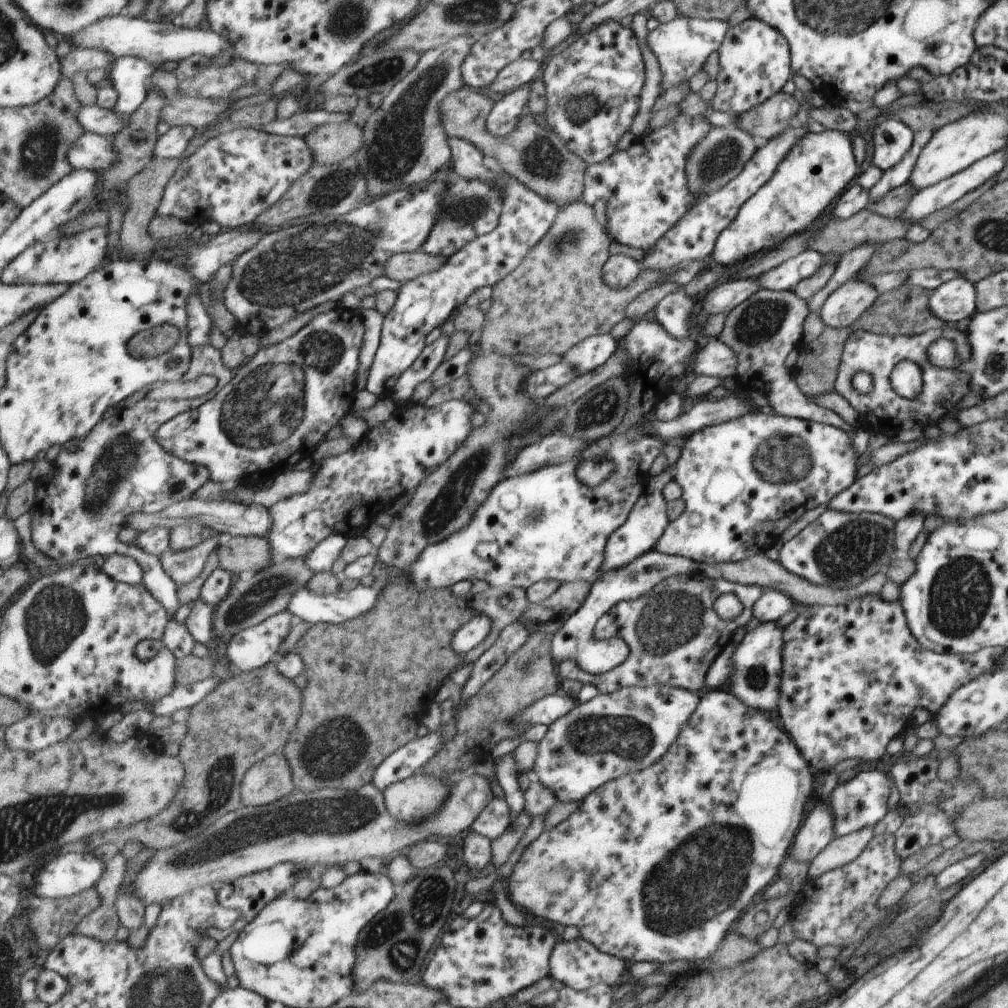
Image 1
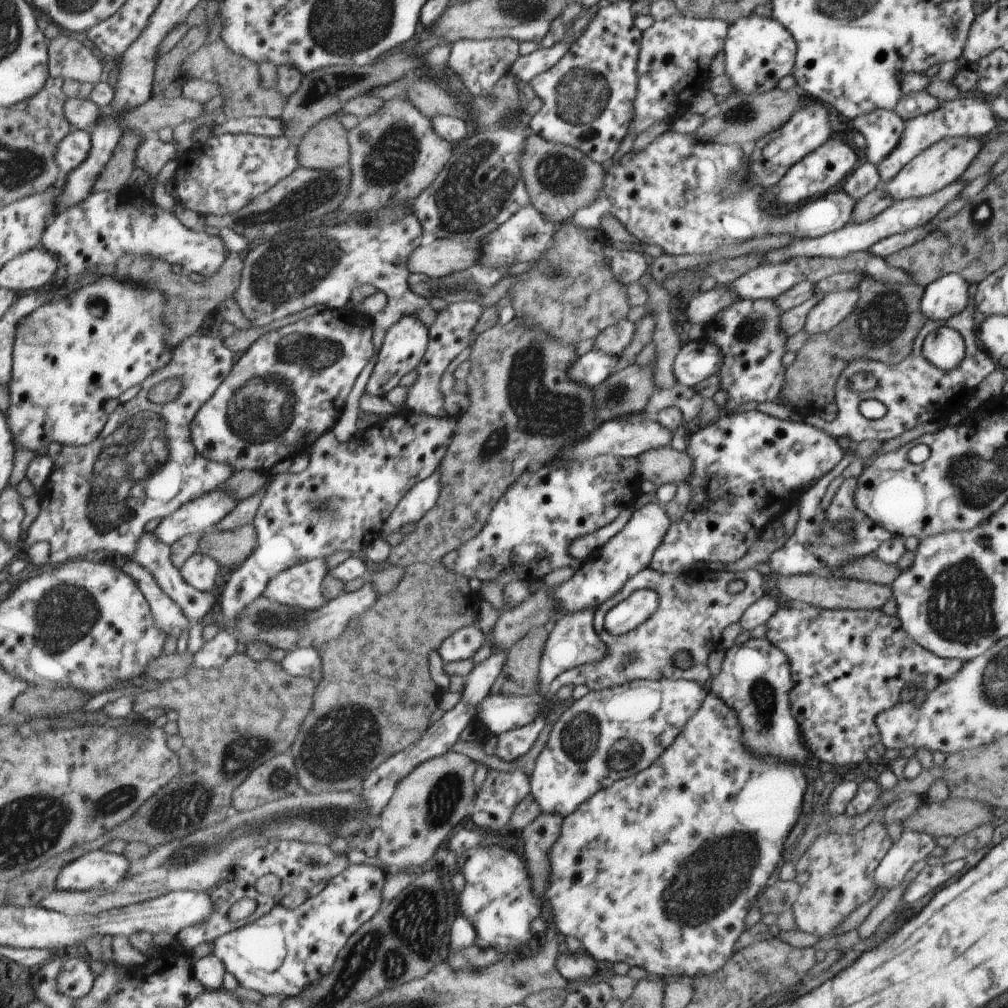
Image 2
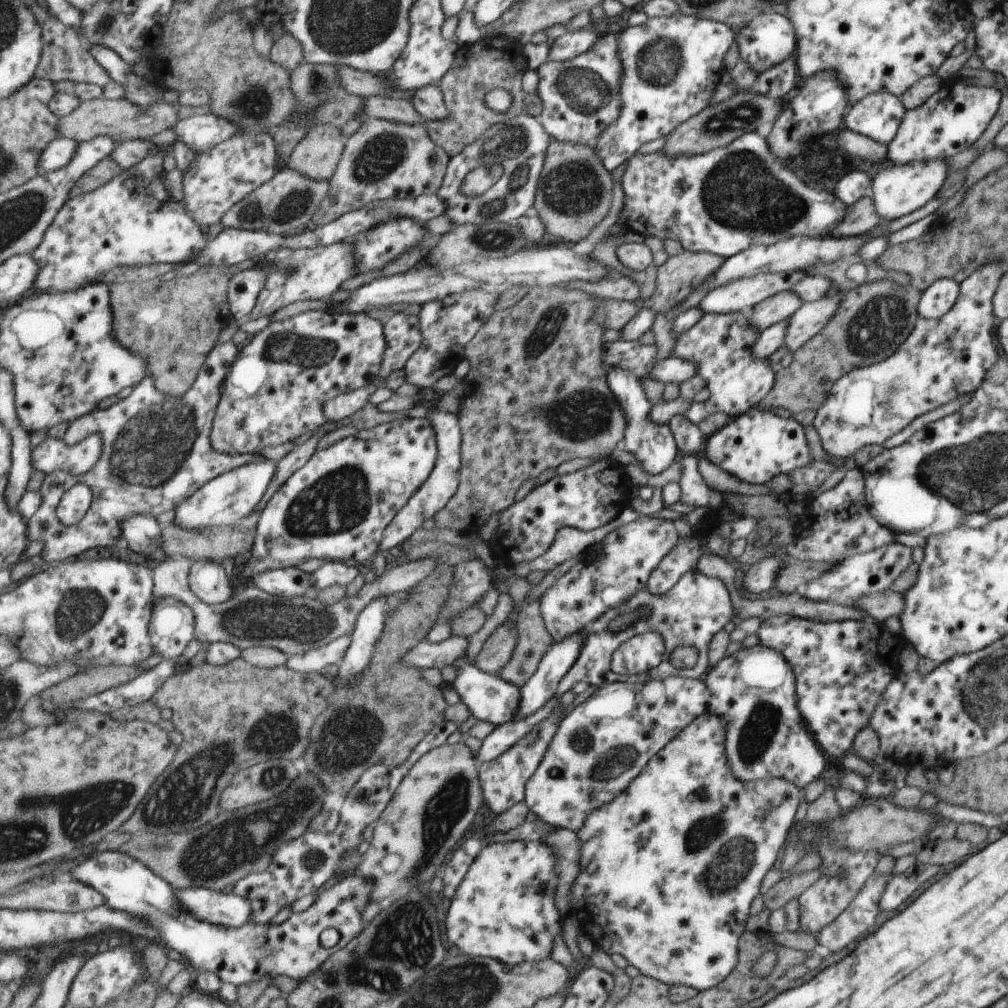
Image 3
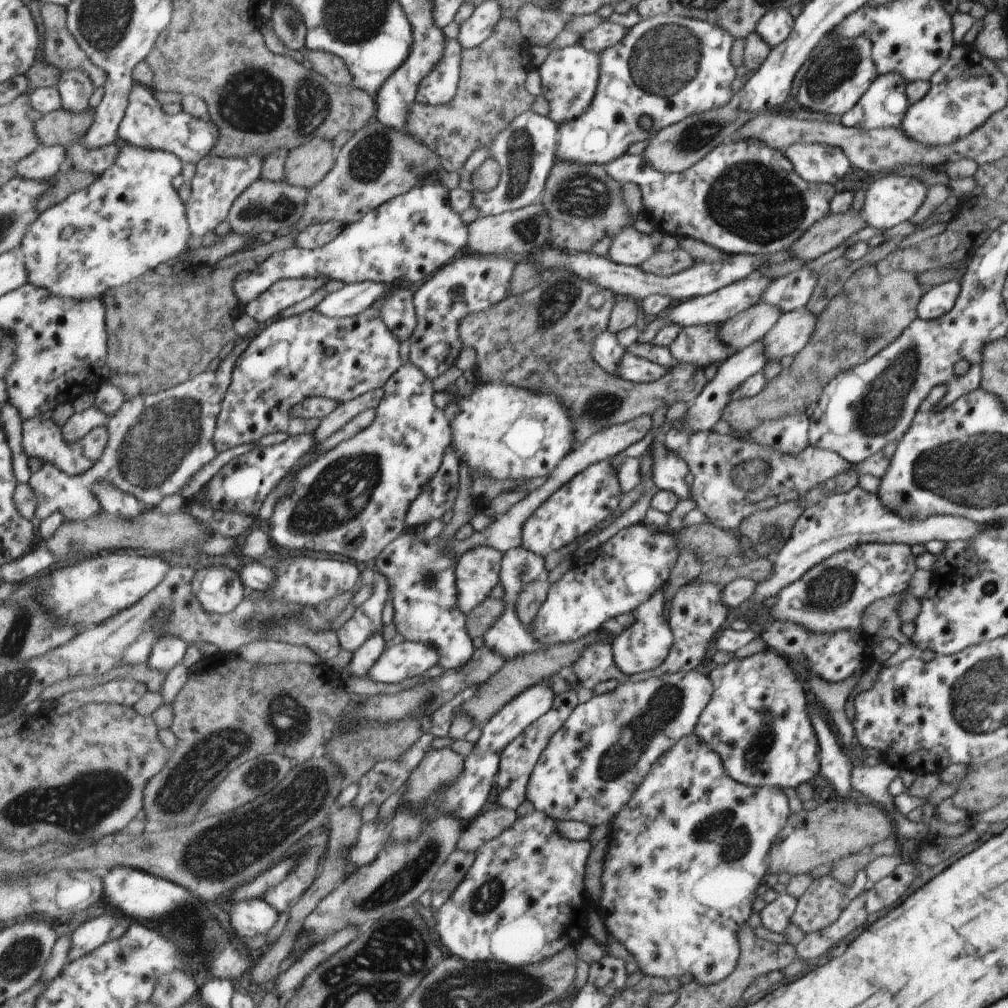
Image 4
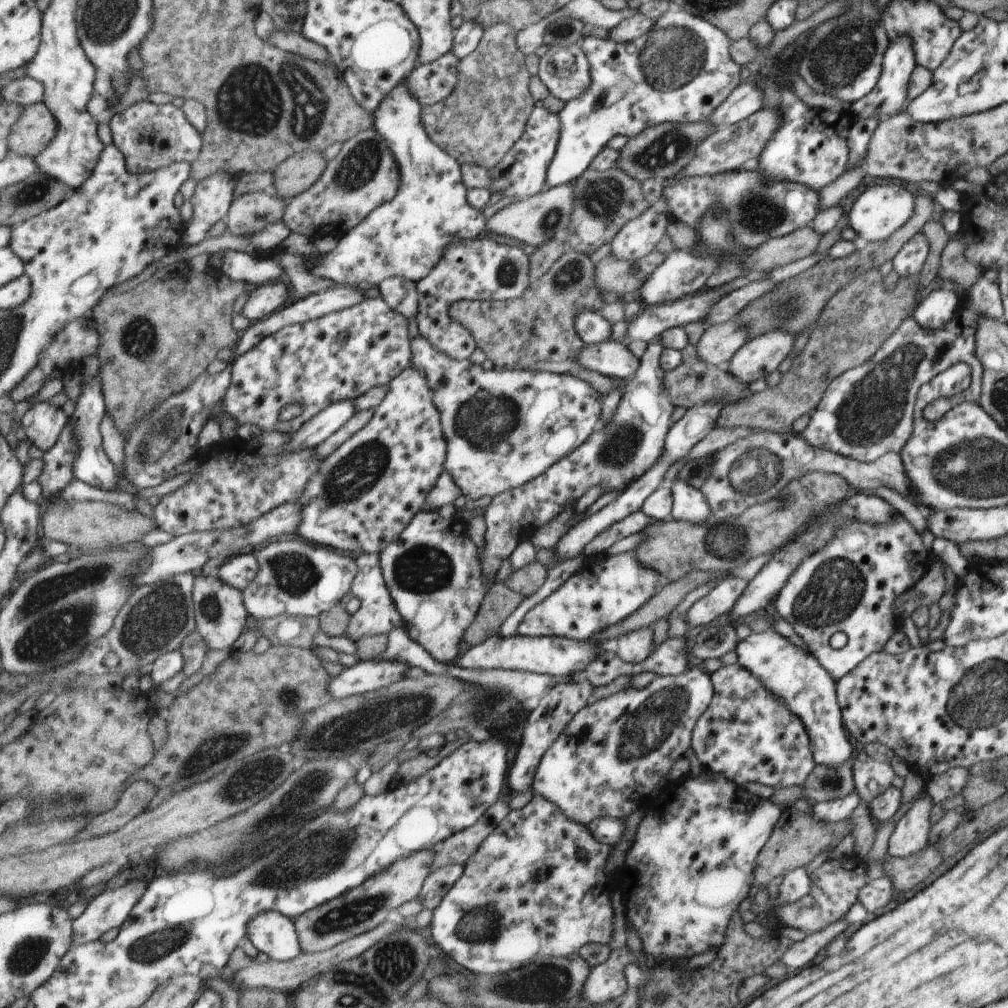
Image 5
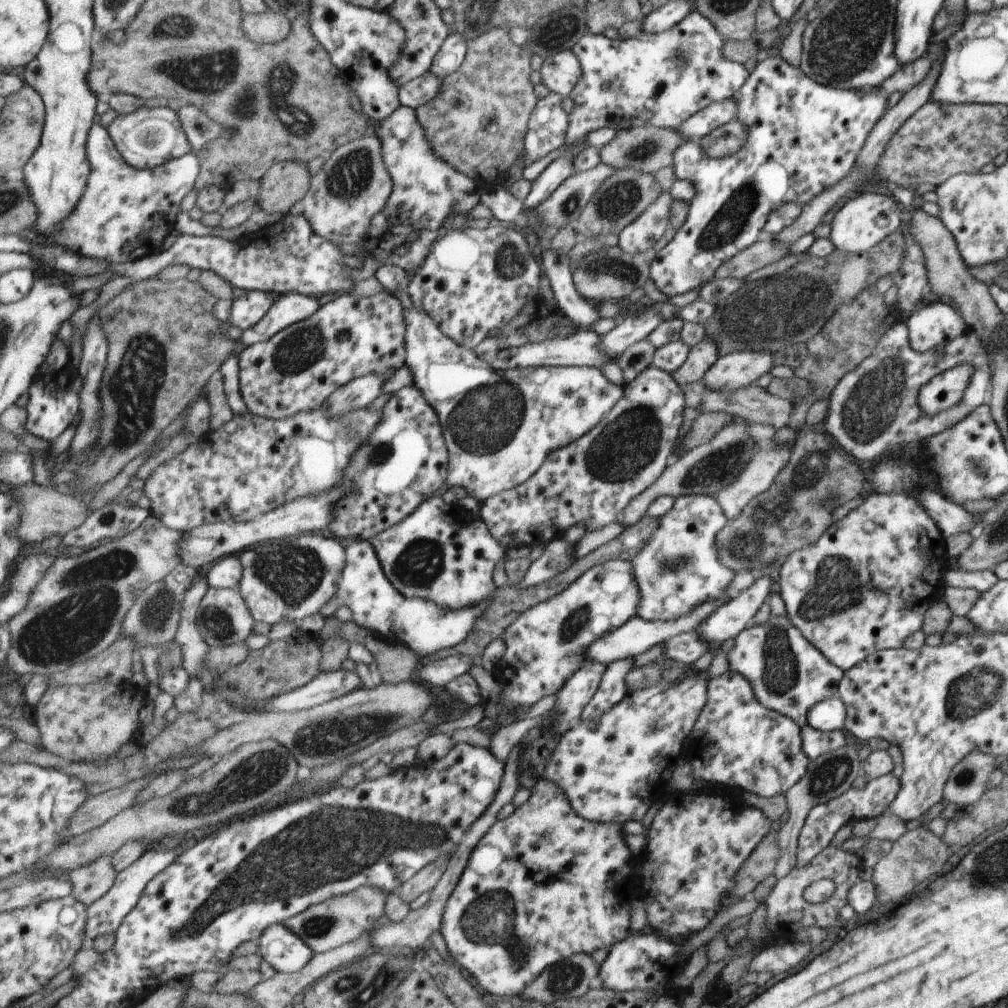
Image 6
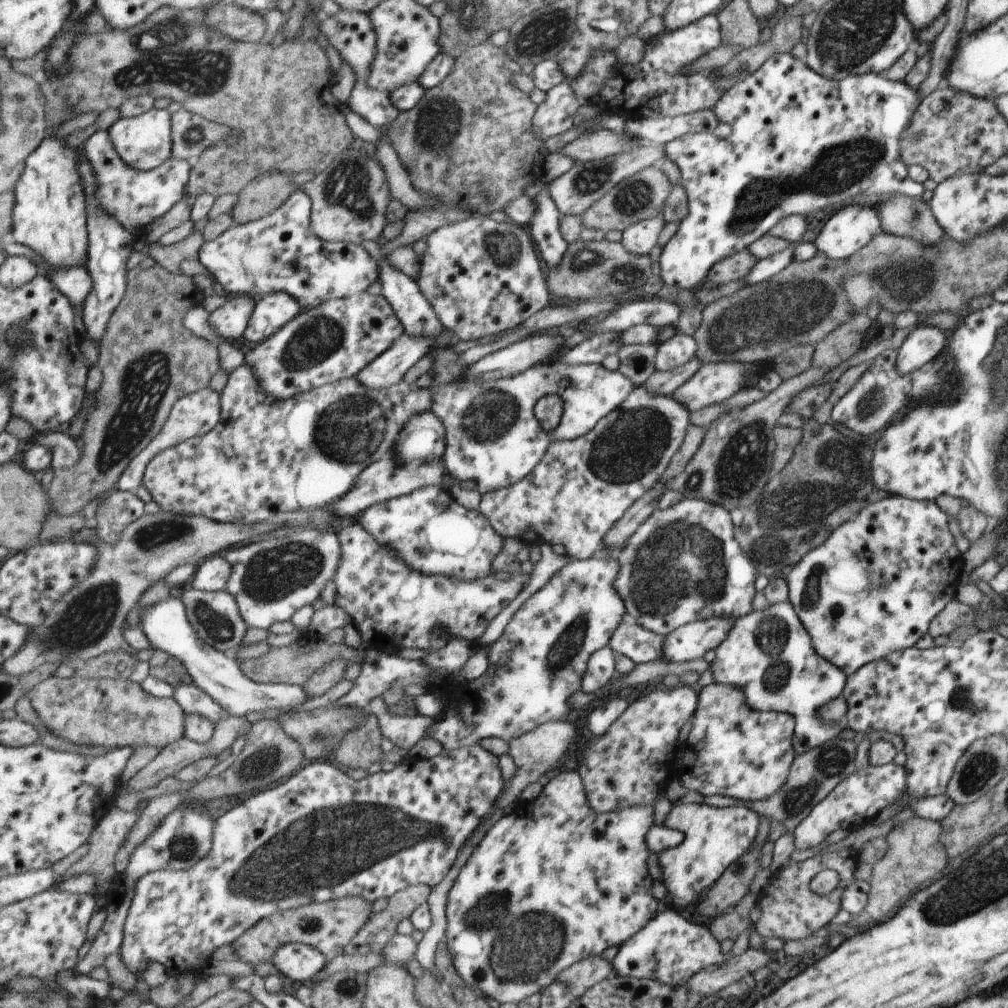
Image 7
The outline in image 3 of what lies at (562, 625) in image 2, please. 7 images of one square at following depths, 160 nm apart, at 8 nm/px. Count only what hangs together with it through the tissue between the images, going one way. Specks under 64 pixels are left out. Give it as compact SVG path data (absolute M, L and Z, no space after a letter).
M581 634L565 636L559 642L552 642L544 657L540 660L536 672L525 686L521 687L520 708L513 722L525 720L535 710L539 710L547 700L553 698L557 684L572 669L579 655L579 648L583 646Z

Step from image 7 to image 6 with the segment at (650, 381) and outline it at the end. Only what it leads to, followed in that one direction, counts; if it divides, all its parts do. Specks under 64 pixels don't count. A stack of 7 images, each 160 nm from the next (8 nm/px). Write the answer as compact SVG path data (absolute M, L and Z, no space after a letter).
M703 336L701 341L689 349L685 362L675 372L671 372L673 382L683 388L691 382L702 380L705 372L718 358L717 344L709 336Z

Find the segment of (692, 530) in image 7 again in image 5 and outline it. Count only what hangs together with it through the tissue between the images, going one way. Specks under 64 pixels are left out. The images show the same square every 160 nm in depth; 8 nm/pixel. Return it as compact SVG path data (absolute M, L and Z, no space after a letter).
M675 479L671 483L672 506L670 517L675 522L687 524L701 524L709 520L712 509L708 501L699 490L696 490L685 481Z

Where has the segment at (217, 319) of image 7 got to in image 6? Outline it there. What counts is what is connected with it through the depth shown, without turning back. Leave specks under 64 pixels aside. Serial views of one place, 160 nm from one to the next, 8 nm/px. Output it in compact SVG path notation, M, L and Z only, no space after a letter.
M261 291L237 292L232 300L231 324L241 328L243 332L253 328L263 320L276 300L276 294Z

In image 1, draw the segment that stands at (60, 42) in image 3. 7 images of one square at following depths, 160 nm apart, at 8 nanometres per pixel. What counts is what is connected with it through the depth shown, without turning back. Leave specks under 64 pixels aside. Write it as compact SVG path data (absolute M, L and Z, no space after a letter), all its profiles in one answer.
M71 46L72 51L61 60L62 72L65 77L71 78L80 70L91 72L97 68L109 68L109 64L113 62L113 66L117 58L101 49L80 49L77 46Z

